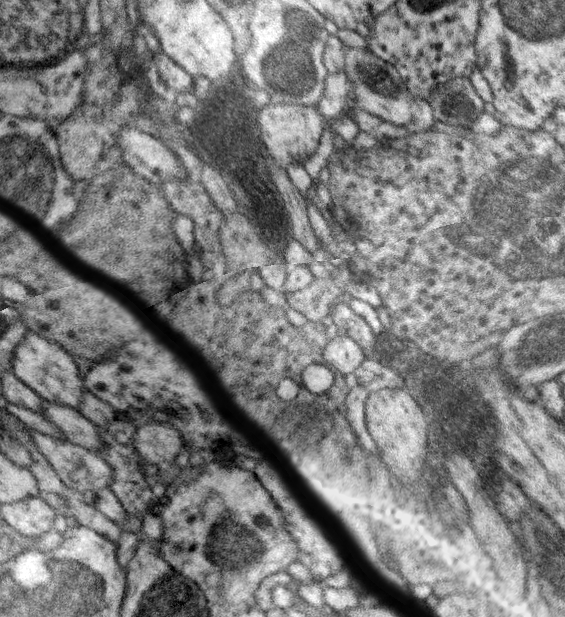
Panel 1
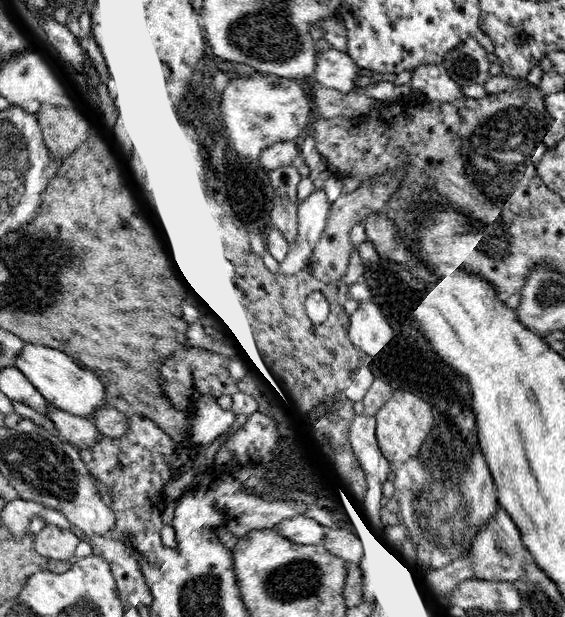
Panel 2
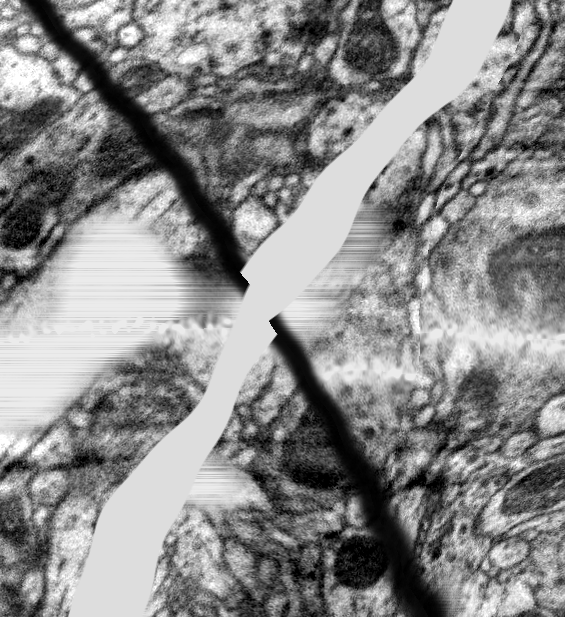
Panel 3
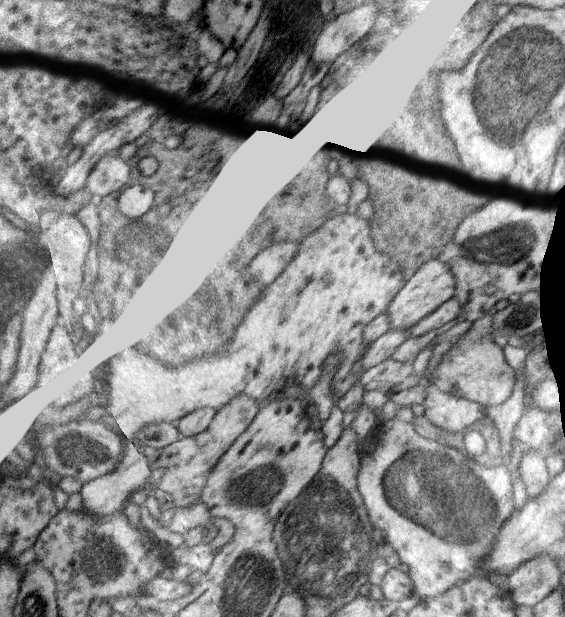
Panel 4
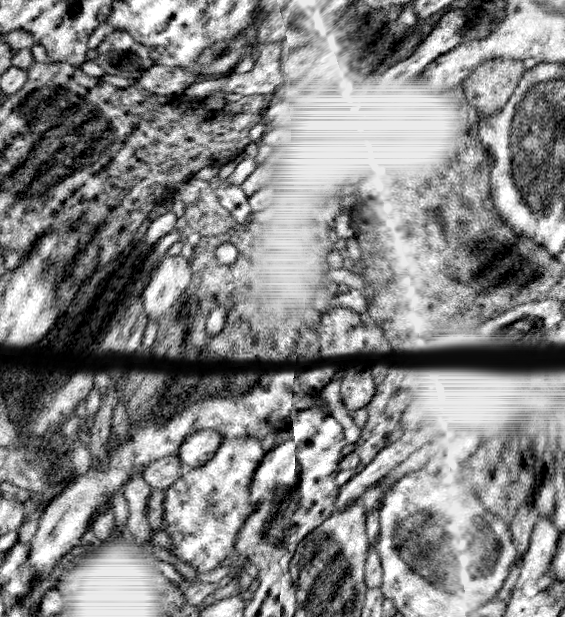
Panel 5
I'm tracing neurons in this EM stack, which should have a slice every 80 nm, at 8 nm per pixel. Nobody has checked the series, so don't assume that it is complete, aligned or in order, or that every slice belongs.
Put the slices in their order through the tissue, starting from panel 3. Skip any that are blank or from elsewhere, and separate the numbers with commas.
3, 2, 5, 1, 4

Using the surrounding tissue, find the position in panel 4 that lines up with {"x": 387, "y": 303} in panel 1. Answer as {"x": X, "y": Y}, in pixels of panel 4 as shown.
{"x": 73, "y": 120}

